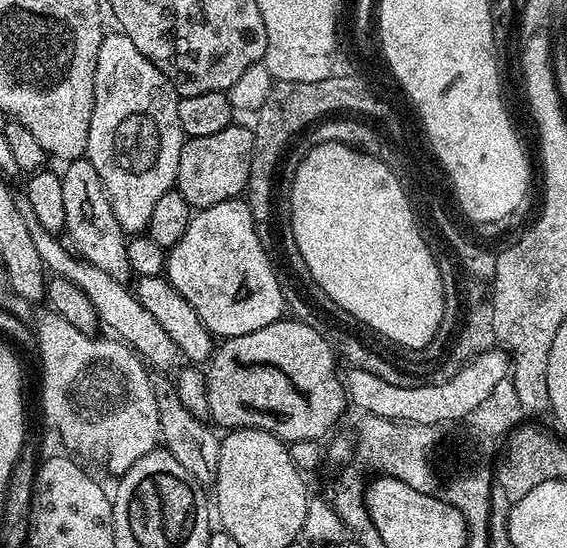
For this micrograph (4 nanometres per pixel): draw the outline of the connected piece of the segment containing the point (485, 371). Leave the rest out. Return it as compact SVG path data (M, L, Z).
M494 347L472 357L448 383L408 389L390 385L367 371L348 368L346 372L343 382L348 400L363 409L364 414L414 425L442 425L460 422L469 414L472 416L483 402L494 396L498 385L508 380L509 357L502 348Z

